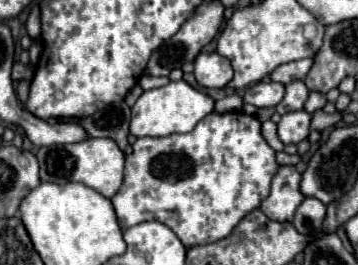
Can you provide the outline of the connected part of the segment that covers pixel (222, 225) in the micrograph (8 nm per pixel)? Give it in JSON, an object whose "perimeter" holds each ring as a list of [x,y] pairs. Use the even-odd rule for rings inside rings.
{"perimeter":[[[241,111],[223,115],[209,113],[189,133],[137,139],[133,143],[133,153],[125,159],[125,181],[115,197],[111,197],[111,203],[115,207],[121,229],[155,219],[175,231],[181,243],[191,249],[225,239],[247,213],[261,205],[261,199],[269,193],[269,185],[275,173],[275,151],[261,137],[261,123],[255,115],[245,115]],[[177,171],[183,171],[183,177],[175,179]]]}

